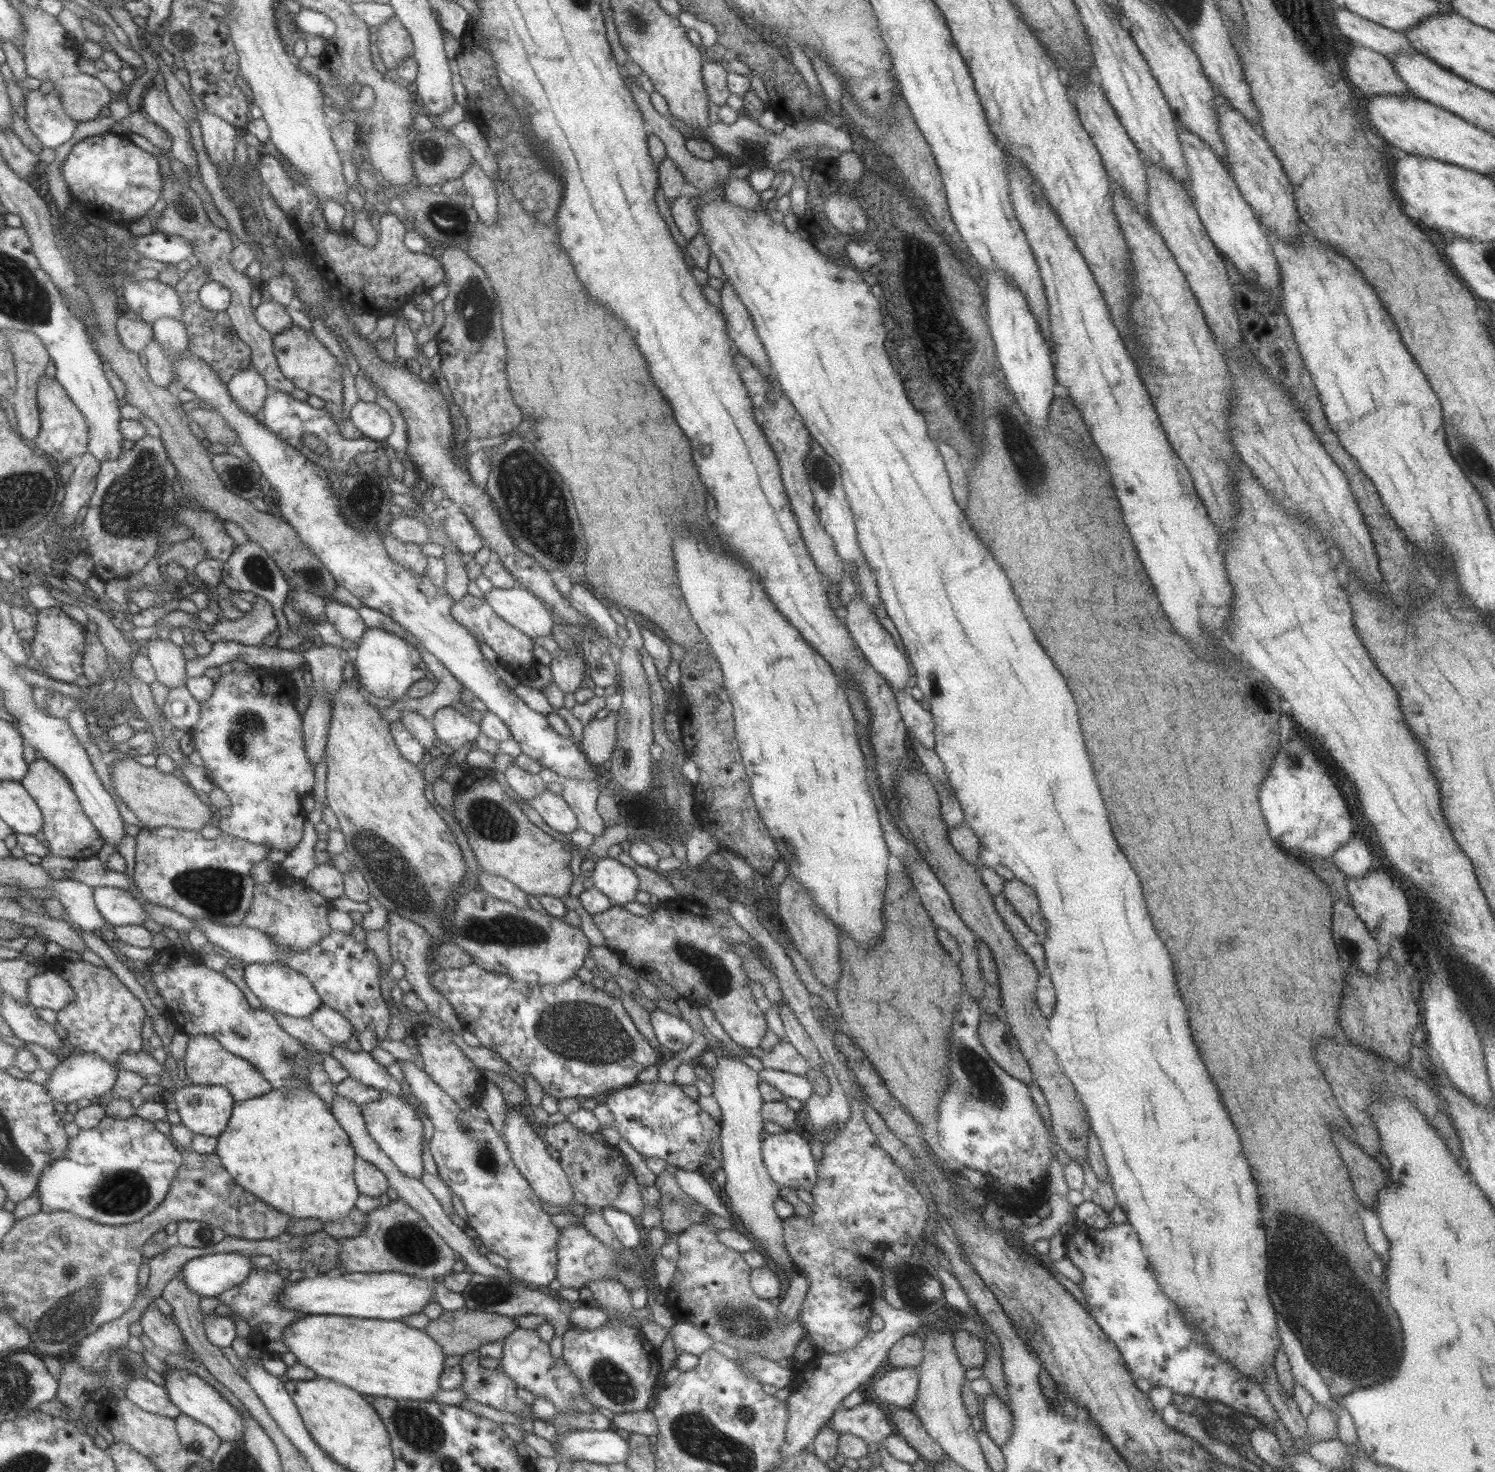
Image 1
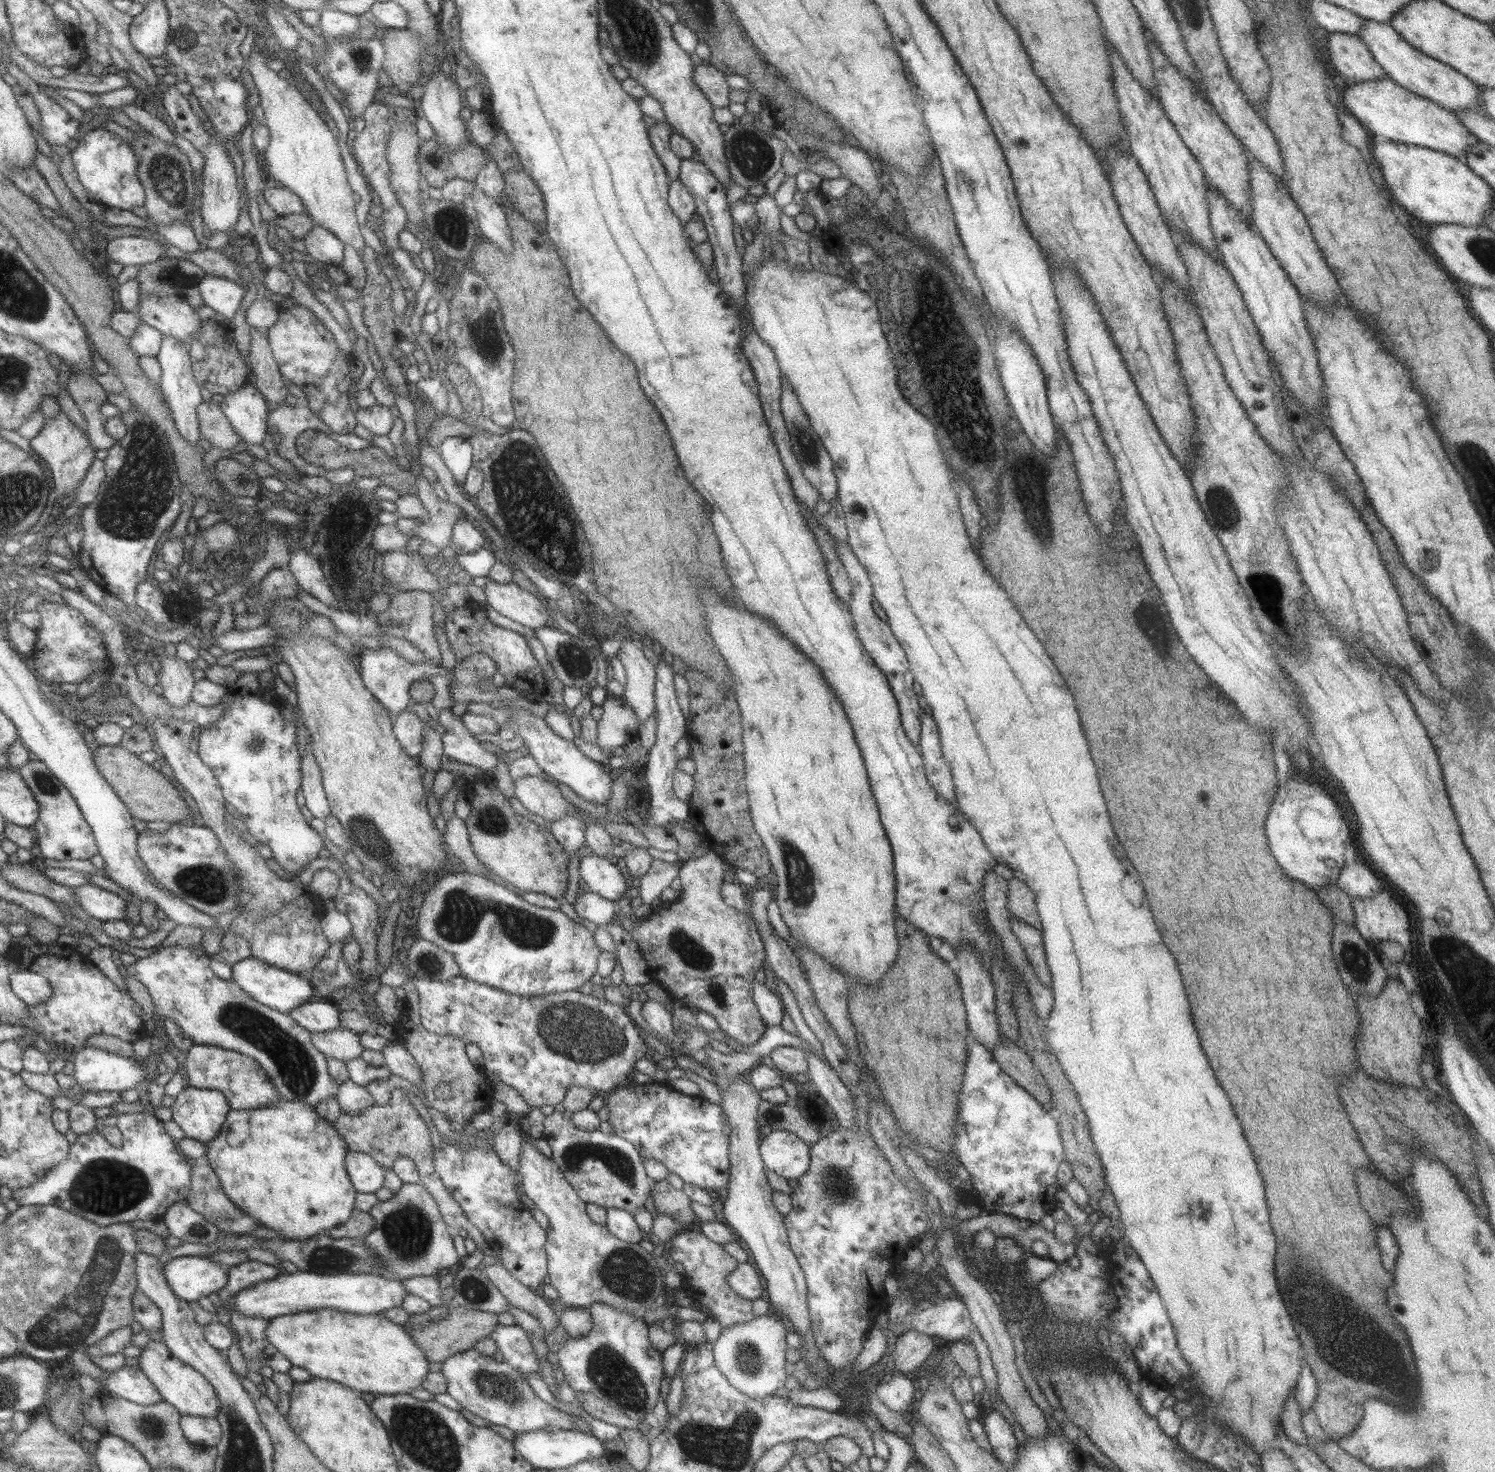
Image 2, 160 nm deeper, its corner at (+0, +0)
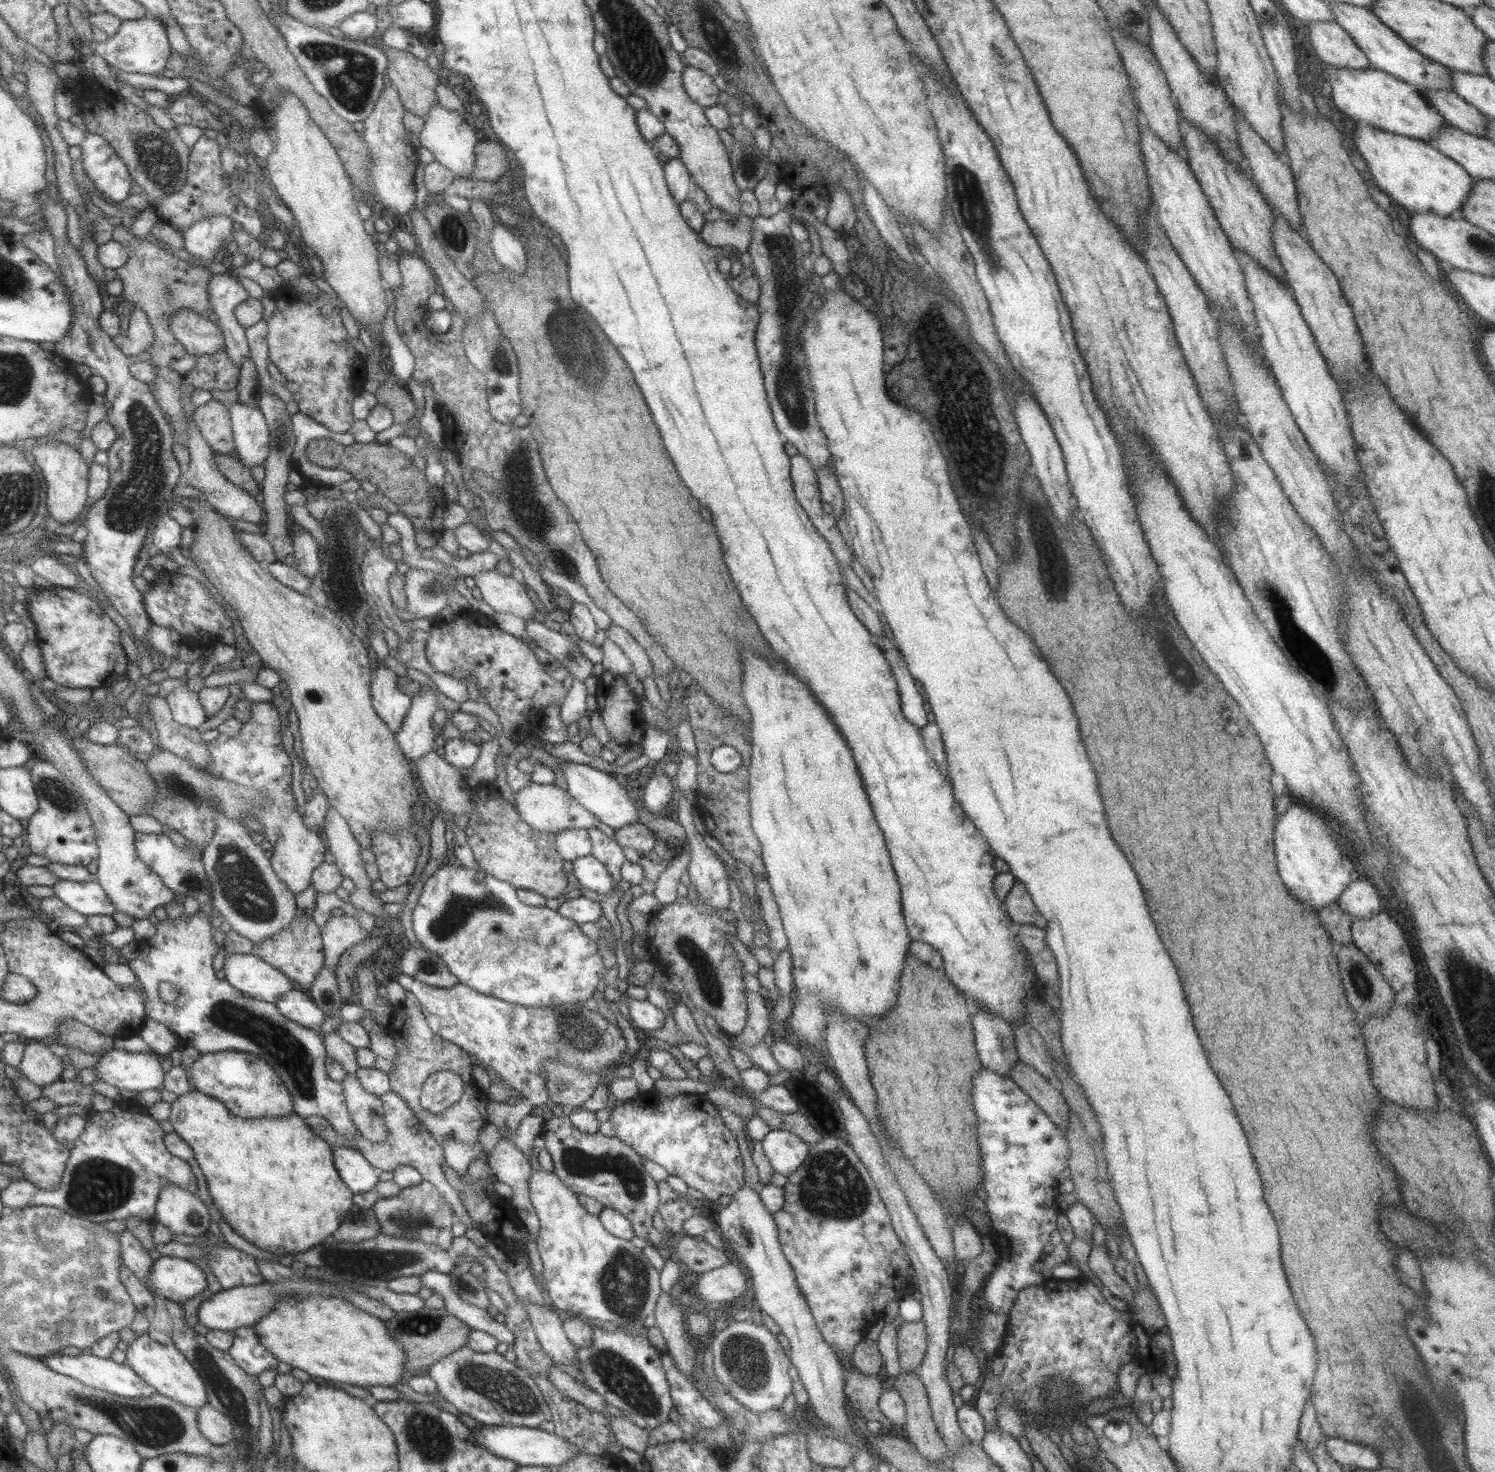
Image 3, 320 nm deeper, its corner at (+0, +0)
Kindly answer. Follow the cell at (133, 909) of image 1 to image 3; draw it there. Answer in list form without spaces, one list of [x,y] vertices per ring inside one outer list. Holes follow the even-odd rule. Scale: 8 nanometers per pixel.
[[[66,877],[56,882],[52,888],[55,896],[66,906],[85,917],[94,914],[111,915],[115,911],[111,901],[96,880],[77,882]]]

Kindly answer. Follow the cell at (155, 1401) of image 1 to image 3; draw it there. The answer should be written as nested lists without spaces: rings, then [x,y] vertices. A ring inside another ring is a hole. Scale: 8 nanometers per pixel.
[[[83,1354],[76,1356],[68,1355],[51,1355],[44,1358],[46,1363],[57,1372],[61,1374],[76,1378],[83,1384],[91,1388],[98,1388],[99,1390],[110,1392],[111,1394],[130,1398],[139,1398],[142,1396],[149,1396],[156,1392],[146,1382],[143,1382],[126,1363],[114,1362],[110,1358],[99,1358],[94,1354]]]

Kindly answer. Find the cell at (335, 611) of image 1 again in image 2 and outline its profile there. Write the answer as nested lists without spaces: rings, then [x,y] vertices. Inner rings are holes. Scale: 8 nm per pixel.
[[[303,547],[295,549],[290,554],[287,568],[291,571],[302,590],[323,602],[325,606],[338,609],[333,593],[325,582],[323,573],[319,572],[319,561],[316,556],[309,554]]]

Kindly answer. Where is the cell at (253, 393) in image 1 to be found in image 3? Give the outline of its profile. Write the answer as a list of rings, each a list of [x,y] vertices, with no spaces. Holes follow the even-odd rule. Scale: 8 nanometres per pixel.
[[[244,402],[233,404],[228,408],[234,449],[237,452],[238,460],[243,466],[262,466],[269,450],[269,429],[267,428],[262,412],[257,406],[245,406]]]

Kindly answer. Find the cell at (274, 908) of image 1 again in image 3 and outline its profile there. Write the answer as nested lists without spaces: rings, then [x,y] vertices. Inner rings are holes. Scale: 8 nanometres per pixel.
[[[294,917],[287,928],[282,928],[277,934],[266,938],[261,944],[253,944],[251,954],[257,955],[276,970],[279,970],[287,979],[300,989],[306,989],[315,980],[315,975],[324,964],[322,940],[317,925],[309,919],[299,920]]]

